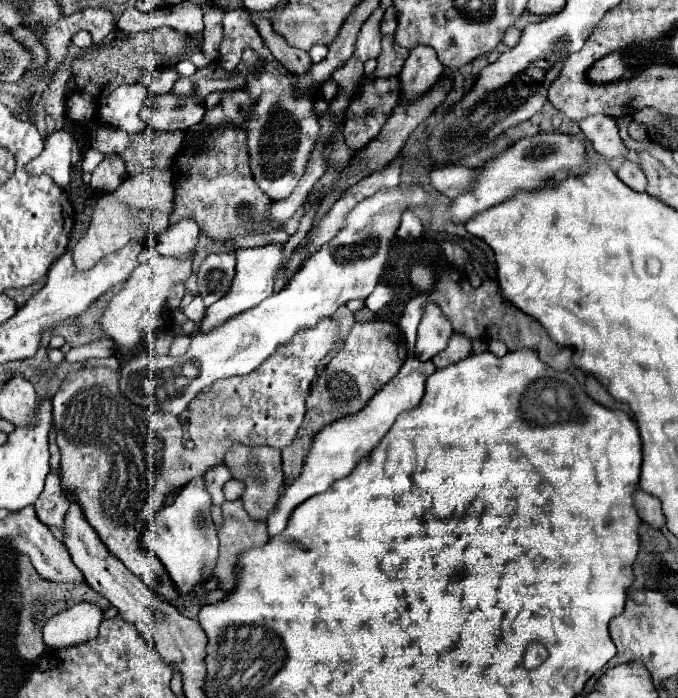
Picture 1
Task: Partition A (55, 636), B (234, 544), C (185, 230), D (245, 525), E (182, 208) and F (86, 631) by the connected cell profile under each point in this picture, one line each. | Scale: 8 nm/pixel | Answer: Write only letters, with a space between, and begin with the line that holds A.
A F
B D
C
E

